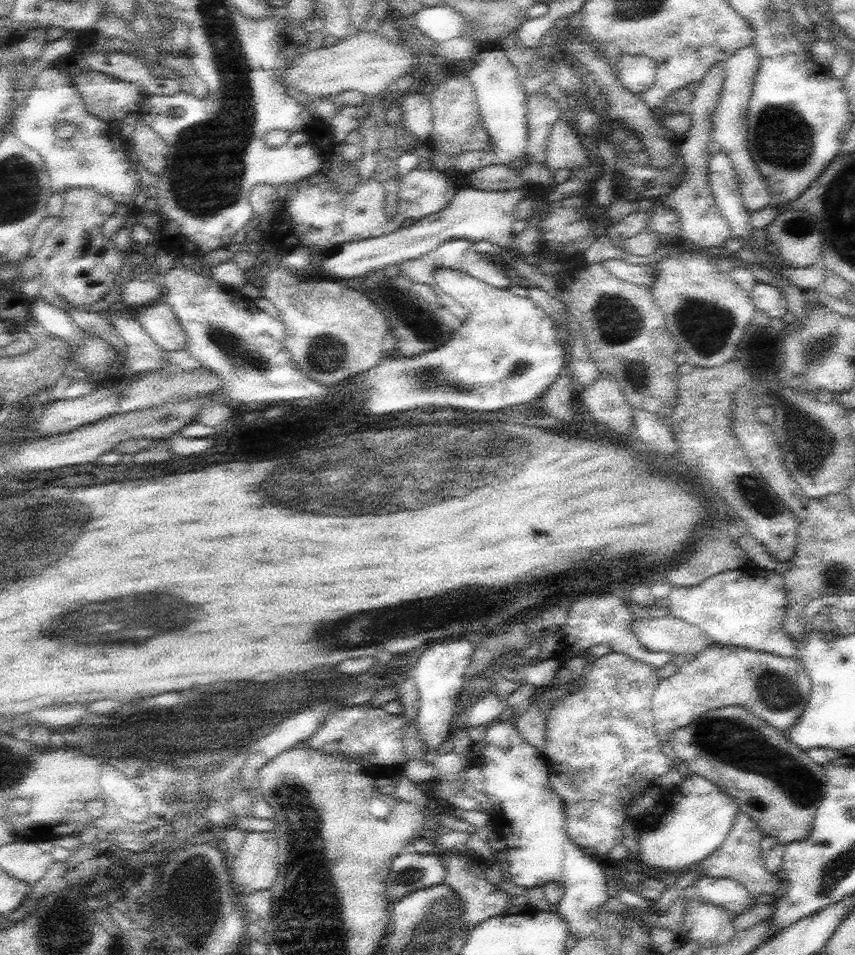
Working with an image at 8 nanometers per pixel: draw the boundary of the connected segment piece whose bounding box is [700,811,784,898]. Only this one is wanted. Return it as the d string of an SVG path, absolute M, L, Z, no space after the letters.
M740 811L735 816L734 826L726 837L724 844L715 850L708 858L700 861L702 877L734 879L746 888L754 898L761 894L779 894L784 888L784 881L771 874L766 868L760 841L764 838L757 822L747 812Z

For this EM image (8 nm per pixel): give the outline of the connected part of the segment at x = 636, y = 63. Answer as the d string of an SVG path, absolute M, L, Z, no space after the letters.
M623 54L618 64L619 79L631 93L645 93L655 81L658 65L652 58Z

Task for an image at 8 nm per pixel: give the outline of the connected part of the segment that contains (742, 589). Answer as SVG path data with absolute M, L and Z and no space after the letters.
M744 564L736 570L710 576L696 586L675 587L668 600L674 616L699 626L715 643L761 650L784 658L799 655L794 639L784 626L787 609L785 580L775 571Z

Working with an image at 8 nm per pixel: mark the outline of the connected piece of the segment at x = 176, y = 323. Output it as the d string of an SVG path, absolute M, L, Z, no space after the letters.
M164 296L159 301L135 311L144 330L164 350L182 350L187 348L187 336L177 314Z

